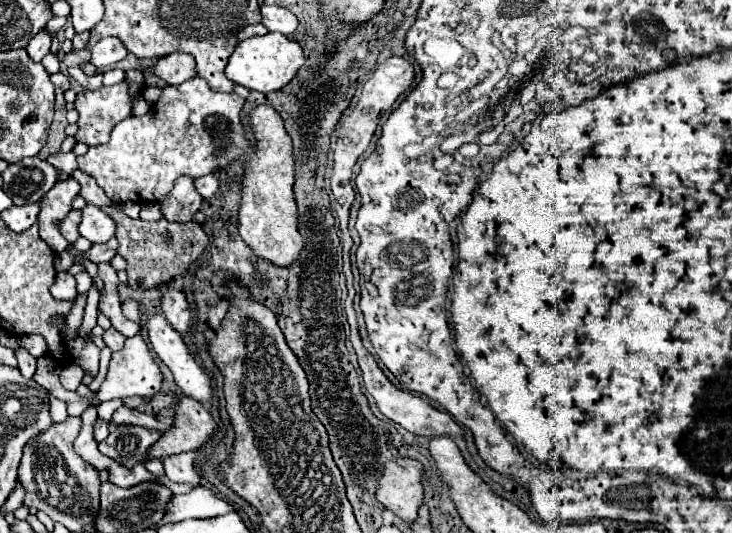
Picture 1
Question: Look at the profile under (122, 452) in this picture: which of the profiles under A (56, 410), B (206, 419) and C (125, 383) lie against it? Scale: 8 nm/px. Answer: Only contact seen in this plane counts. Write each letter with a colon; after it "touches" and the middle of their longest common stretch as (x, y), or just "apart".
A: apart
B: touches (153, 445)
C: apart

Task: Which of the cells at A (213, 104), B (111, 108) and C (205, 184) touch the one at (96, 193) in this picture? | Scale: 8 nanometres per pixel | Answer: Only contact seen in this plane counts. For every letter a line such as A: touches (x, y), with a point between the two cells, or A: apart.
A: touches (97, 183)
B: apart
C: apart

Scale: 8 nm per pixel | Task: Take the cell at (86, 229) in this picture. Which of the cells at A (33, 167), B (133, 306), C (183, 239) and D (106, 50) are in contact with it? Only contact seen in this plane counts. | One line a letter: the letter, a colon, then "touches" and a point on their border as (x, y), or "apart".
A: apart
B: apart
C: touches (111, 218)
D: apart

